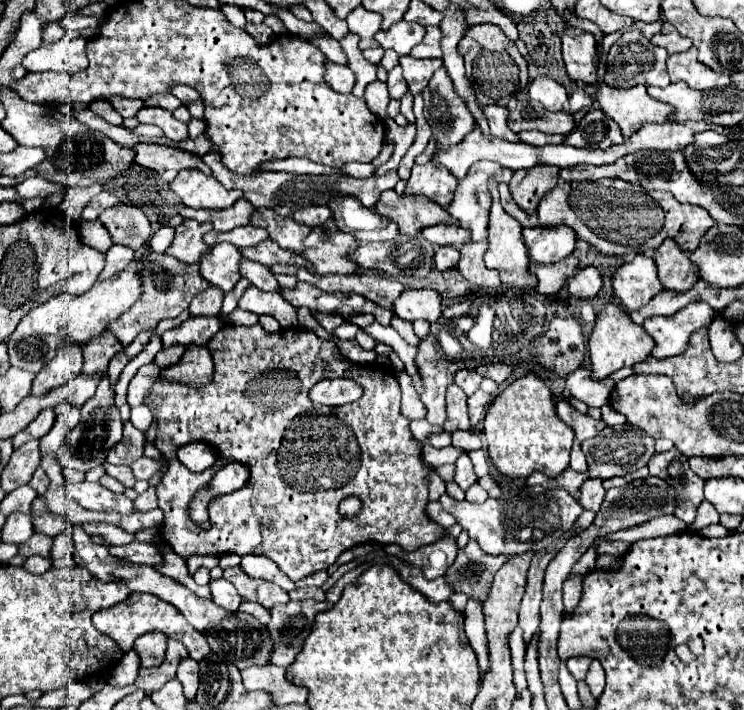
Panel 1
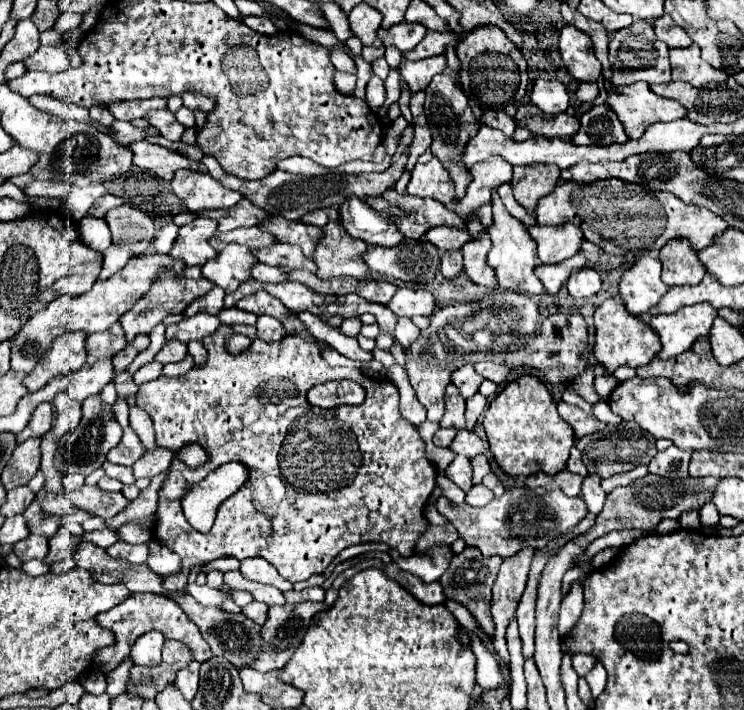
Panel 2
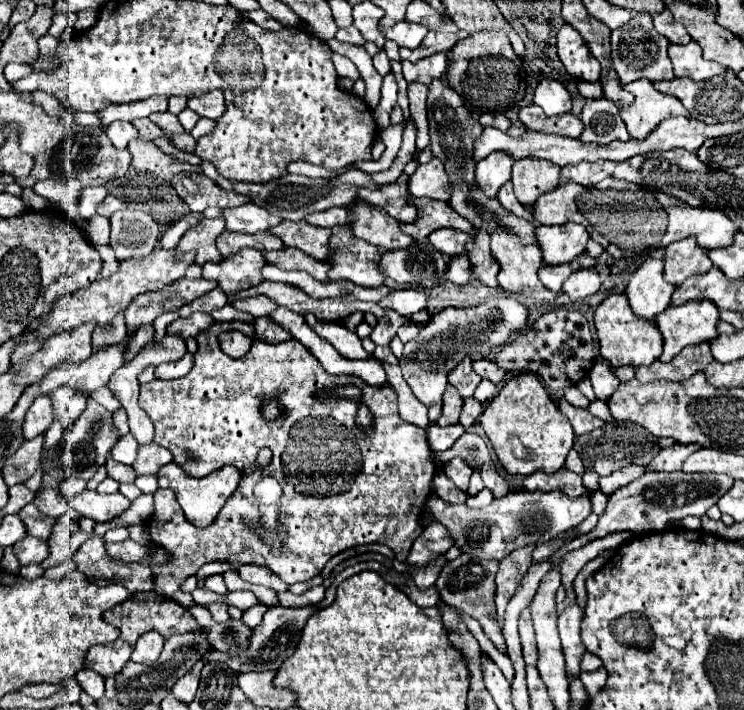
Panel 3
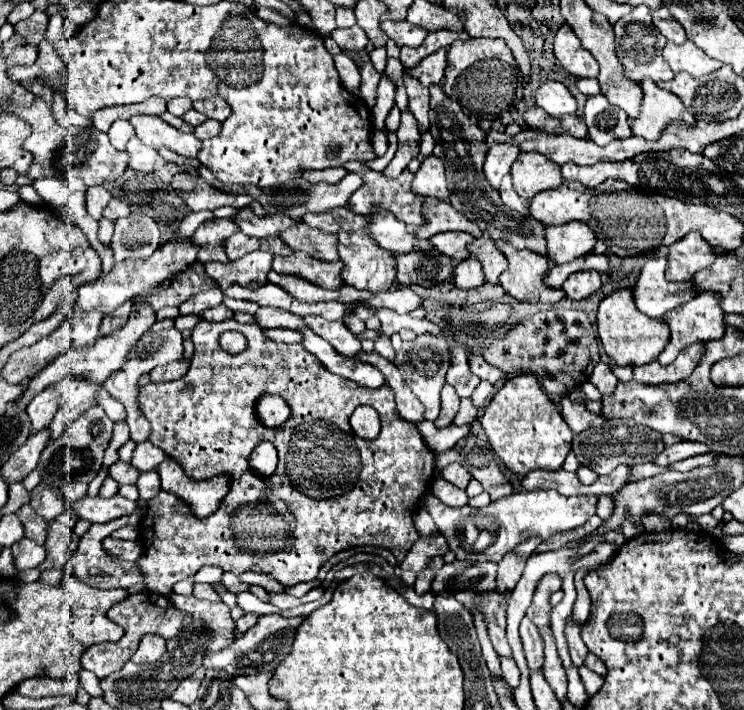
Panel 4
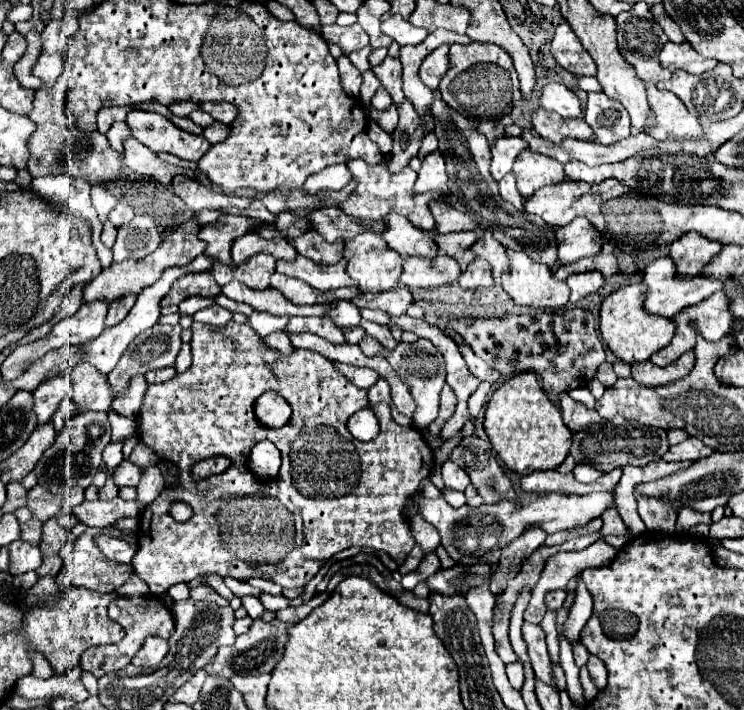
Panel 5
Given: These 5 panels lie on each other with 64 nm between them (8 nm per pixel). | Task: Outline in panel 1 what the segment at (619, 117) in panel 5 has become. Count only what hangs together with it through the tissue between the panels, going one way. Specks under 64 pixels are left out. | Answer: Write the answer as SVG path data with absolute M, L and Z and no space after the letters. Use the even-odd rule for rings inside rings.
M588 110L580 120L578 128L570 132L562 144L572 148L588 148L588 150L608 150L610 146L622 142L622 132L614 120L606 118L604 112Z

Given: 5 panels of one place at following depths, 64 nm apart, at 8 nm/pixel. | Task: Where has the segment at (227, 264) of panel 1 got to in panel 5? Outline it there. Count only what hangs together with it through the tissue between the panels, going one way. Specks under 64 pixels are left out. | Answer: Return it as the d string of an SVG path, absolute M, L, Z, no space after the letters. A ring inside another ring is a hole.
M262 252L262 254L250 256L242 264L234 264L234 266L216 262L216 264L212 264L210 274L214 276L214 280L220 286L226 286L230 280L240 280L248 288L262 290L262 288L270 286L270 276L274 272L274 264L276 264L276 258Z

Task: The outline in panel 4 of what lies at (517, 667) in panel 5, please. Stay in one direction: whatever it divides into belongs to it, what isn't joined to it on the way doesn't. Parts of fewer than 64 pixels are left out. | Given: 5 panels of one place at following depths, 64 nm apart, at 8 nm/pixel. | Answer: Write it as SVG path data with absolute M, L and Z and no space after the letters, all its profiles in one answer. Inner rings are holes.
M500 658L500 664L502 664L502 676L504 676L504 680L506 680L512 688L518 686L520 672L518 672L514 660L512 660L512 658Z

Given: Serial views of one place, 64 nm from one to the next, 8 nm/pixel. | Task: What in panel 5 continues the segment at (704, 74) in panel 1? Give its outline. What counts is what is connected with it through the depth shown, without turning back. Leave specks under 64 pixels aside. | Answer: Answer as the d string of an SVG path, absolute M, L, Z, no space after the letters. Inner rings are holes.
M668 42L668 44L660 50L660 62L662 62L662 66L668 68L670 72L686 70L686 72L690 72L690 74L710 72L710 70L718 64L718 60L700 56L700 54L692 48L692 44L688 44L688 42L682 42L682 44Z

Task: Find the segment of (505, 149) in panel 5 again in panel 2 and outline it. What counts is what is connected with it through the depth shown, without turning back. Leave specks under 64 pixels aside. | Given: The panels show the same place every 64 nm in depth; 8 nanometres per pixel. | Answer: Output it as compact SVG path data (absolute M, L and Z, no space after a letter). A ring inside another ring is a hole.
M492 156L492 160L478 162L470 168L470 184L466 186L466 194L456 202L454 212L466 222L466 230L480 238L484 232L484 226L478 218L478 208L484 204L490 204L490 190L498 188L502 184L512 180L512 168L506 164L506 160L498 160L498 156Z

